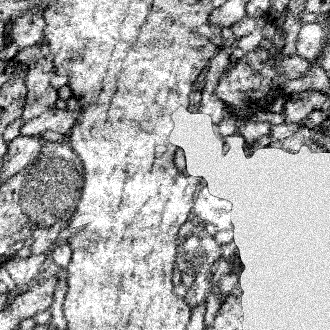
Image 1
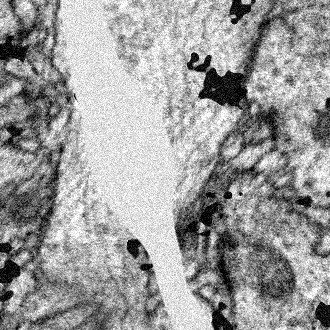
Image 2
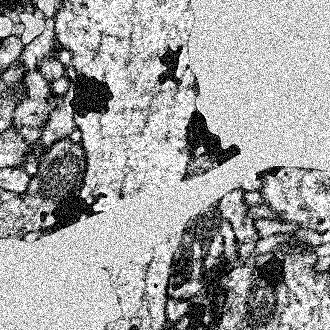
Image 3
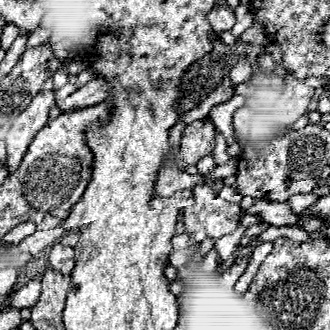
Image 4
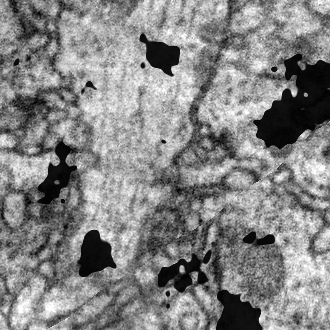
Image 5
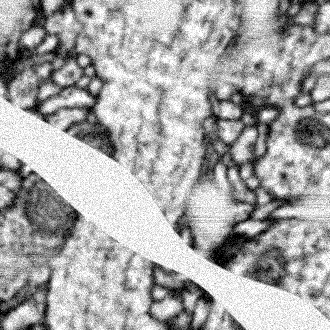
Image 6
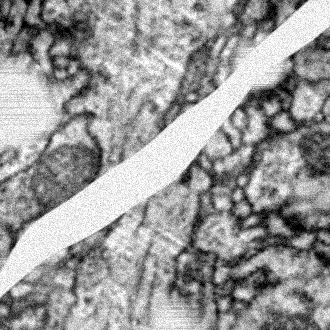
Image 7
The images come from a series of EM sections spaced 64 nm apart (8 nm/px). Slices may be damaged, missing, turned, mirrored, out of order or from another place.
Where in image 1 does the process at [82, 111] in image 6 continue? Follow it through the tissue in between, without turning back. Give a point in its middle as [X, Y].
[23, 150]

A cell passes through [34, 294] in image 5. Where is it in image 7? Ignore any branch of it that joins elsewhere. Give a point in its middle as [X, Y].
[65, 278]

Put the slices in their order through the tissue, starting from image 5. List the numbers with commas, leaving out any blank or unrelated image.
5, 2, 3, 6, 1, 7, 4

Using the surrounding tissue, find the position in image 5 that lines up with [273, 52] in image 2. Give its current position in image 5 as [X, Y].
[230, 71]

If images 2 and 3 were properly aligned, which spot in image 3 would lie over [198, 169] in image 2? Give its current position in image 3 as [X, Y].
[166, 161]

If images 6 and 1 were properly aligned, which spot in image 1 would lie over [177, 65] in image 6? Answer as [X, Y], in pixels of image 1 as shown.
[157, 80]

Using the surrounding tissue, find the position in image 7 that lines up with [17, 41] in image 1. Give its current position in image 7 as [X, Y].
[11, 12]

